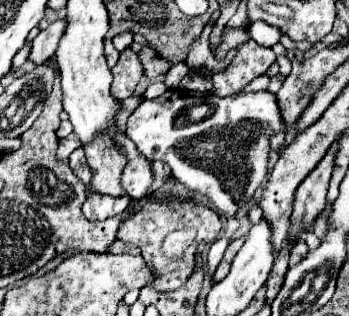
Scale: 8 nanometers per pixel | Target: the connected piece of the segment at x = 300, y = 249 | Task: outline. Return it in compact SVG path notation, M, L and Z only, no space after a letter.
M303 239L297 241L295 247L293 247L293 251L291 251L291 257L289 257L289 267L293 267L295 263L299 263L299 261L305 257L307 251L309 251L309 249L307 249L307 243L305 243Z

